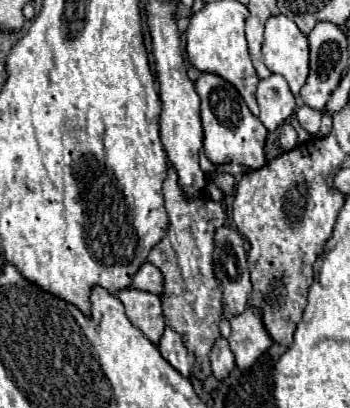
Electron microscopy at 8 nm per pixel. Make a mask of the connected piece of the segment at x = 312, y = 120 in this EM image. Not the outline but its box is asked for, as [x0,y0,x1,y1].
[296,105,322,135]

